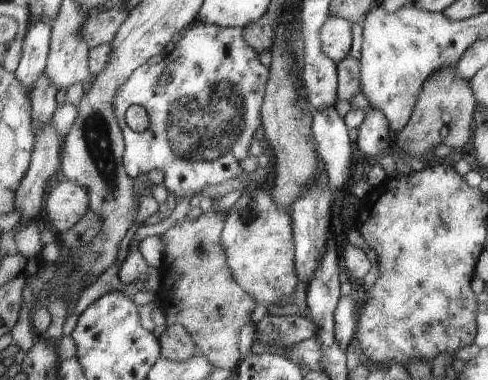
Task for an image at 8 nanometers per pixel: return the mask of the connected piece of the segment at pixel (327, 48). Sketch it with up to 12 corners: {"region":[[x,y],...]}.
{"region":[[331,17],[322,28],[324,51],[337,63],[349,58],[352,23]]}

